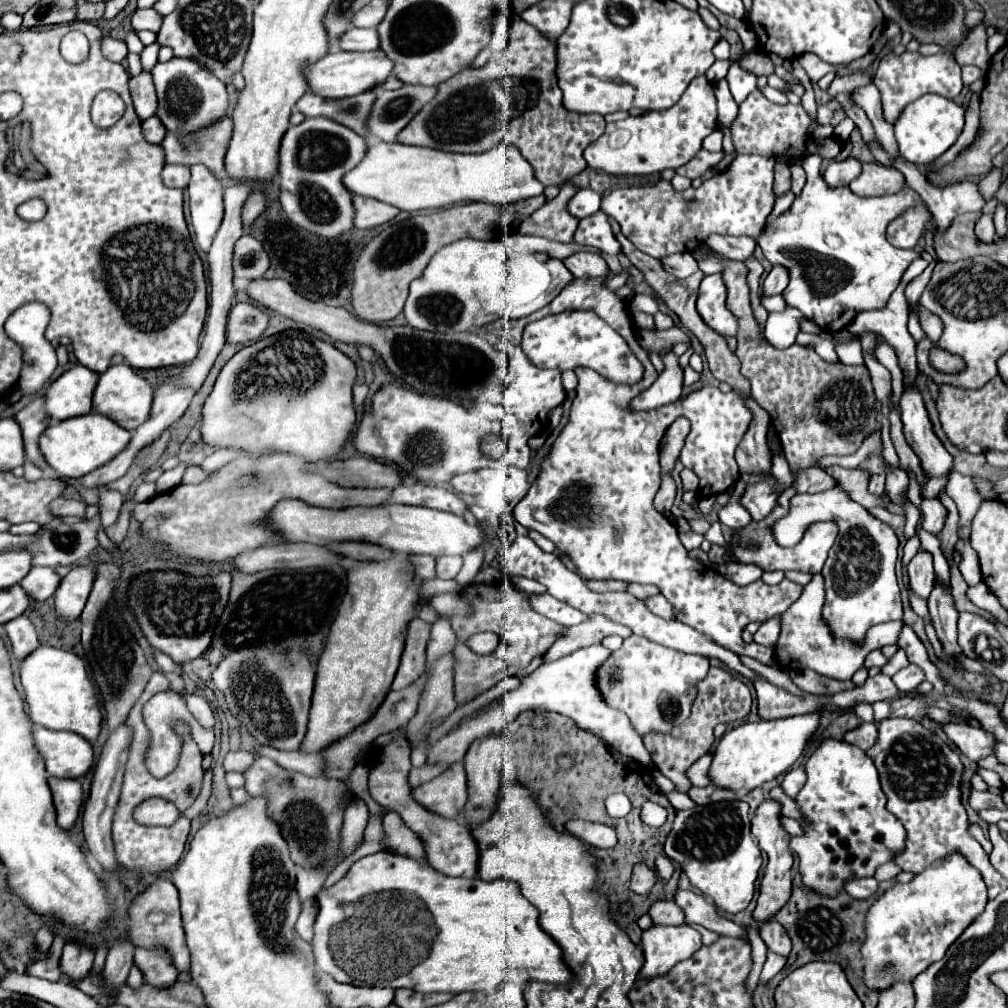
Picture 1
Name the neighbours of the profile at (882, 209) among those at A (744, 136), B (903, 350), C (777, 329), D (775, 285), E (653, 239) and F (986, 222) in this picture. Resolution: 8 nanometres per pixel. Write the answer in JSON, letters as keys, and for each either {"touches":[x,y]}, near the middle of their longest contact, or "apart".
{"A":{"touches":[814,154]},"B":{"touches":[889,297]},"C":{"touches":[798,309]},"D":{"touches":[789,274]},"E":{"touches":[762,230]},"F":"apart"}

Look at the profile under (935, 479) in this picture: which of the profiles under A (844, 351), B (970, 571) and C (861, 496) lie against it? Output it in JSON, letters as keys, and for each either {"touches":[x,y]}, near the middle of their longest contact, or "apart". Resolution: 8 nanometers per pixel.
{"A":"apart","B":"apart","C":"apart"}

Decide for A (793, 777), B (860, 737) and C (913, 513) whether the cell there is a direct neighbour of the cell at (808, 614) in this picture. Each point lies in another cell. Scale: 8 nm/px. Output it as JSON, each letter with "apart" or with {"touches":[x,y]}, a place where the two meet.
{"A":"apart","B":"apart","C":"apart"}

